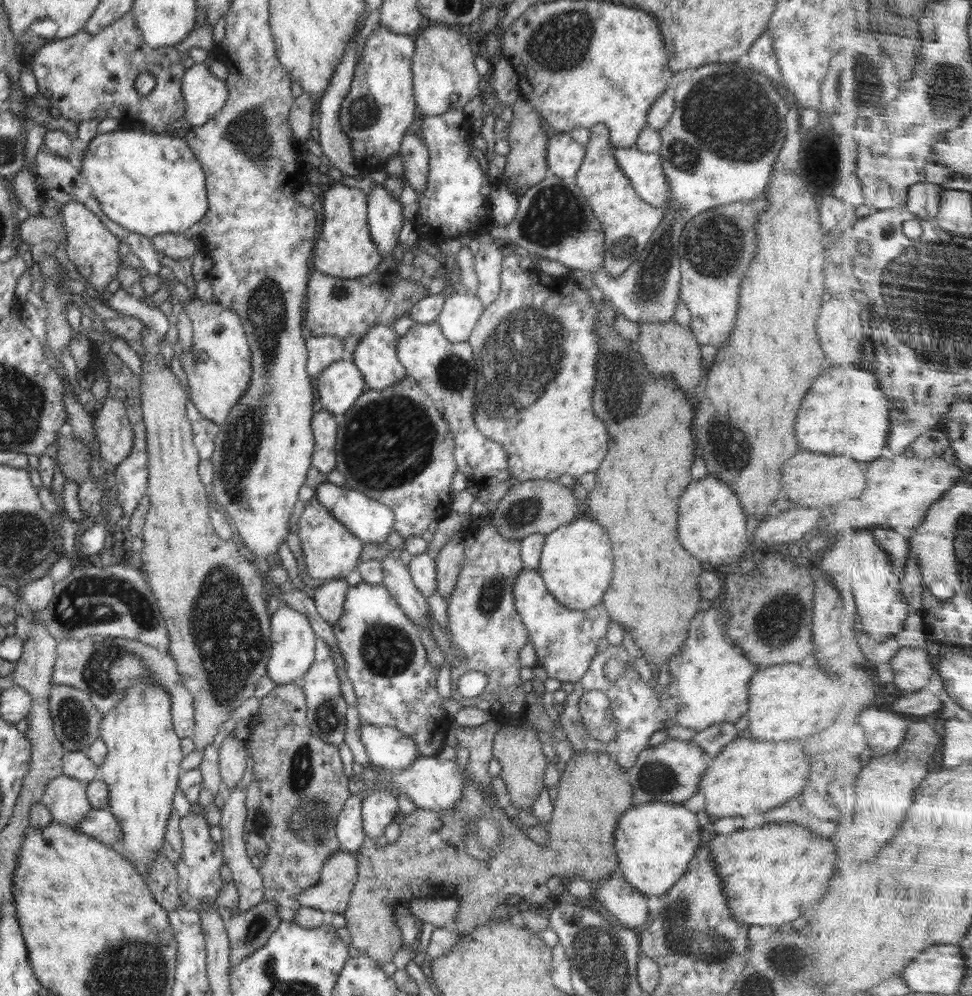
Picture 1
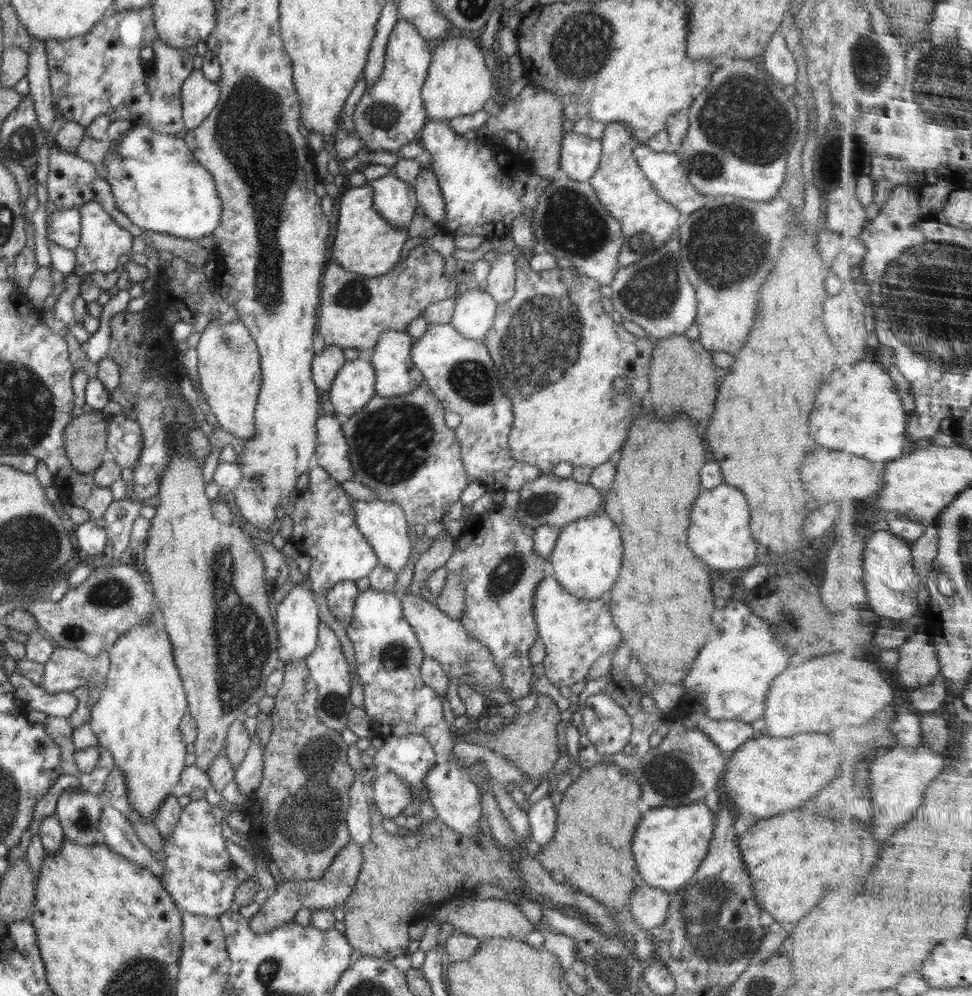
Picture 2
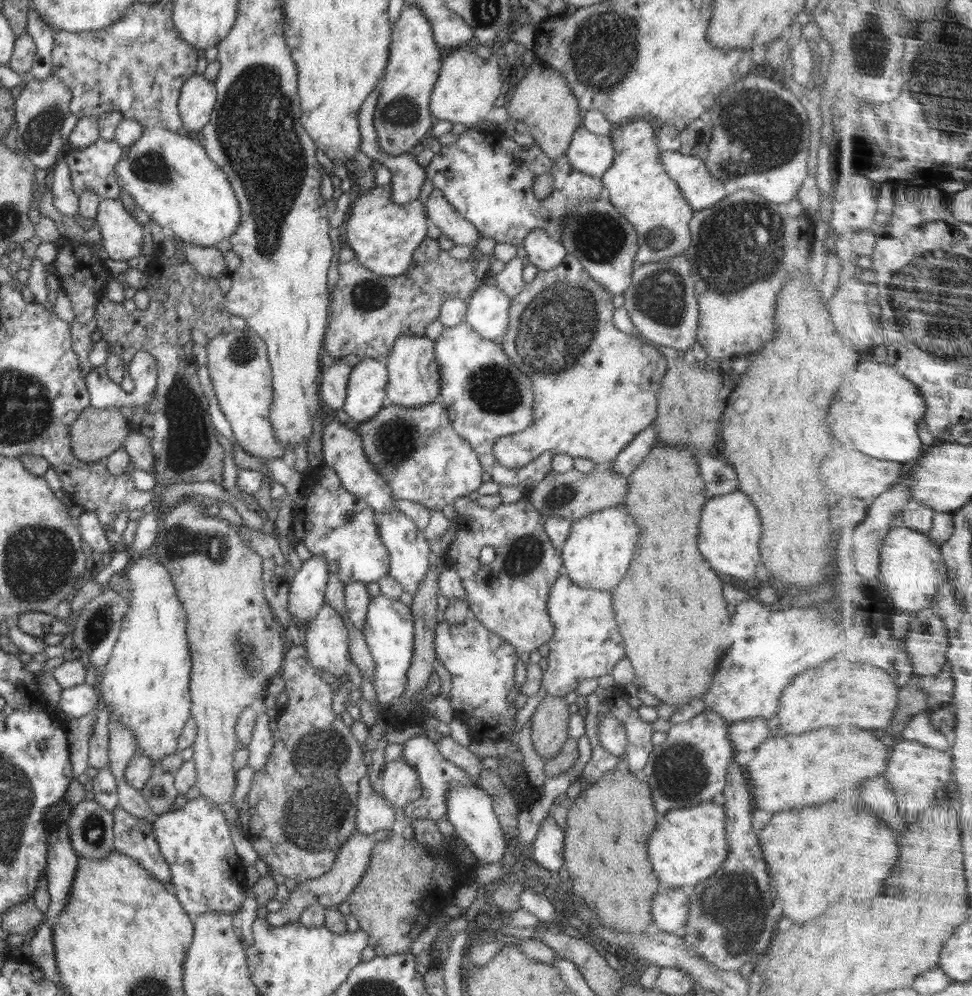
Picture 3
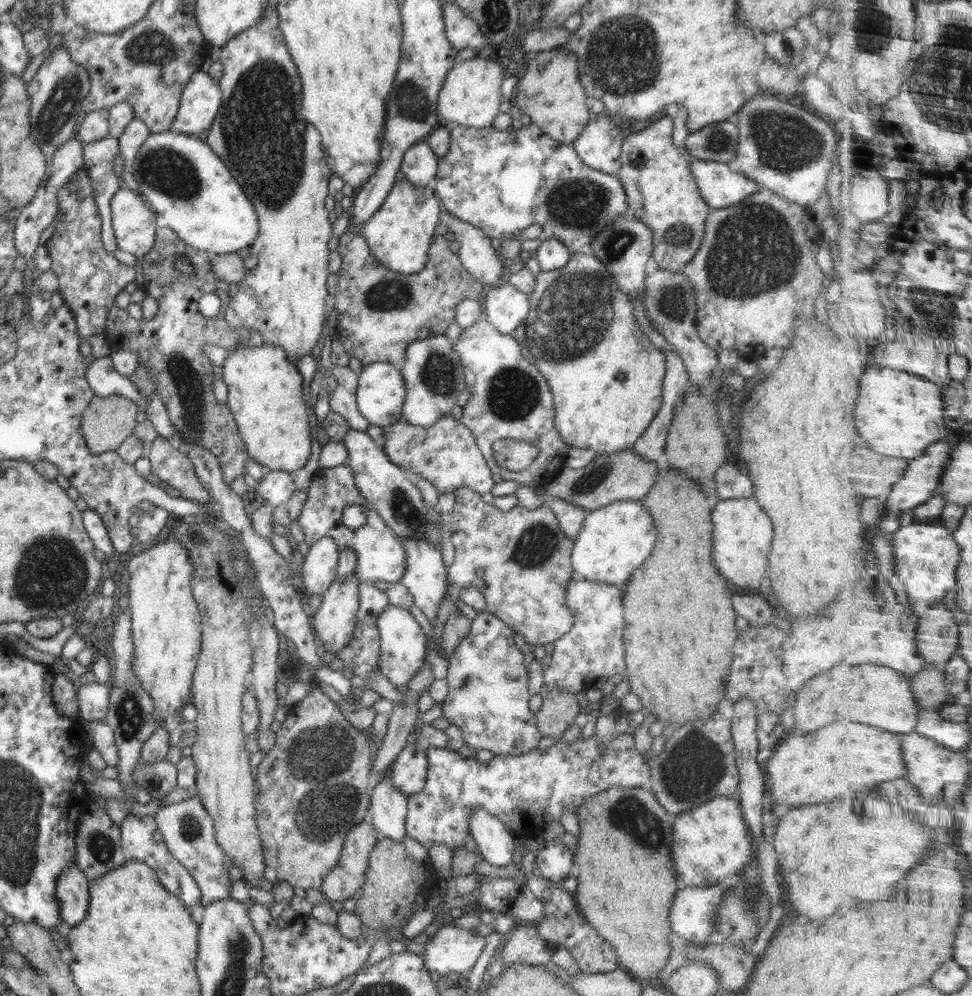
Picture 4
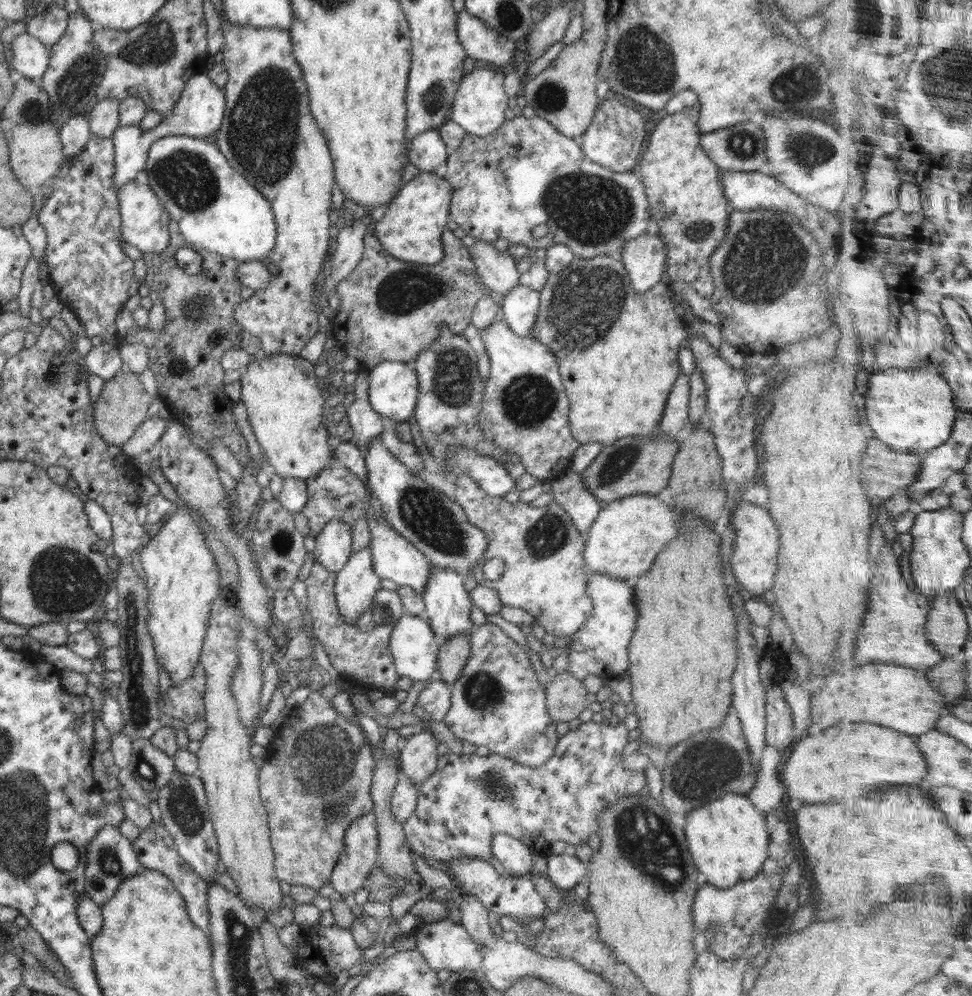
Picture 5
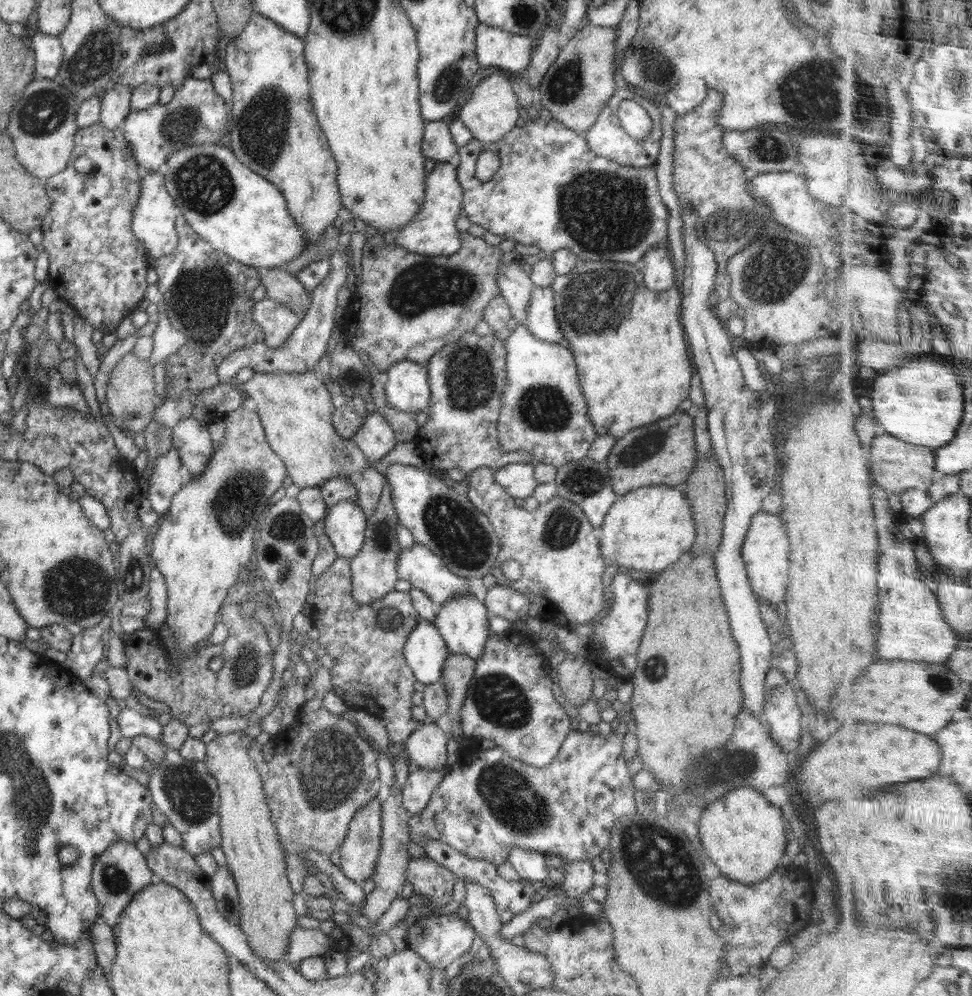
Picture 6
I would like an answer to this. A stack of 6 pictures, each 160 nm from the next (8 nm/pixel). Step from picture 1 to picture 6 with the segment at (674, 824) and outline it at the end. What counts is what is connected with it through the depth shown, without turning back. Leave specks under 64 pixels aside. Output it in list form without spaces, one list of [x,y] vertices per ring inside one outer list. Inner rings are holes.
[[[748,786],[735,788],[719,800],[705,804],[696,814],[696,818],[700,842],[704,848],[703,853],[715,866],[715,874],[723,874],[744,884],[754,884],[767,879],[770,873],[779,868],[779,864],[787,852],[786,833],[790,826],[784,819],[781,810],[771,805],[762,792],[756,791],[756,788]]]

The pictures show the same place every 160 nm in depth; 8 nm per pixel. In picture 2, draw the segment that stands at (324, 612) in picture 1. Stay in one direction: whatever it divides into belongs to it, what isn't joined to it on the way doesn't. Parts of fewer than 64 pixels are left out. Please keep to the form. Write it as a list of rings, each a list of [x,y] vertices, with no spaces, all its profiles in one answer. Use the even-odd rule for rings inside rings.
[[[354,581],[338,582],[321,599],[338,622],[347,626],[352,622],[355,598],[359,590]]]

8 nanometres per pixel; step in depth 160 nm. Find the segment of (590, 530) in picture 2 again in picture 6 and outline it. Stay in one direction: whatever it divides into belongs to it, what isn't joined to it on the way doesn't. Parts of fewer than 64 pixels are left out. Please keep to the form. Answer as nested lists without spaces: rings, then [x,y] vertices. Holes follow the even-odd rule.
[[[650,485],[628,491],[610,507],[601,527],[600,554],[607,565],[618,564],[621,569],[634,568],[656,572],[660,568],[668,568],[682,554],[689,552],[696,538],[692,505],[681,487]]]

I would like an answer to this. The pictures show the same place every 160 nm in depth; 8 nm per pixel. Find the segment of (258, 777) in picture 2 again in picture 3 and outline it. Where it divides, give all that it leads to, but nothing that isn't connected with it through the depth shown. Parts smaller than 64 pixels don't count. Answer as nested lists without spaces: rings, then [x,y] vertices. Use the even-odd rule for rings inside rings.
[[[265,710],[257,715],[251,741],[247,746],[249,750],[247,765],[251,766],[255,772],[265,767],[265,762],[268,760],[274,746],[272,730],[268,727],[269,722],[270,718],[266,715]]]

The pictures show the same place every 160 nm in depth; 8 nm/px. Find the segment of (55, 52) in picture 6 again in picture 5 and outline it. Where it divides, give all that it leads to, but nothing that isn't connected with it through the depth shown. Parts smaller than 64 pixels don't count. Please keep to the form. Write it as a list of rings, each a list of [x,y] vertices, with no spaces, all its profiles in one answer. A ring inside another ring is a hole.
[[[30,33],[19,34],[11,42],[9,48],[9,65],[11,66],[16,77],[23,77],[28,79],[42,78],[42,75],[46,72],[50,62],[50,46],[46,46],[41,40],[38,40]]]

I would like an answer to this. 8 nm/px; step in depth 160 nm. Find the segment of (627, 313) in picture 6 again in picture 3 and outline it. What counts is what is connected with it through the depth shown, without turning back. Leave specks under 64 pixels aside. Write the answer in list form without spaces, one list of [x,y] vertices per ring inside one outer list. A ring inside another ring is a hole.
[[[567,254],[564,260],[550,270],[539,270],[536,277],[530,283],[526,283],[522,290],[511,298],[512,306],[510,306],[510,325],[508,332],[499,340],[500,347],[504,349],[504,353],[516,366],[520,372],[530,376],[532,386],[534,386],[534,396],[536,396],[536,404],[534,404],[532,424],[521,430],[519,433],[514,433],[506,437],[499,437],[492,447],[492,452],[496,460],[502,466],[511,469],[521,469],[532,460],[538,458],[544,452],[552,452],[554,455],[566,454],[574,458],[587,458],[596,465],[610,464],[624,448],[641,433],[646,427],[652,425],[657,418],[657,392],[660,389],[660,382],[664,378],[667,370],[667,360],[659,350],[652,345],[646,345],[640,339],[634,338],[632,335],[625,334],[622,330],[615,328],[613,324],[614,310],[613,304],[614,295],[600,286],[585,270],[580,261],[573,255]]]

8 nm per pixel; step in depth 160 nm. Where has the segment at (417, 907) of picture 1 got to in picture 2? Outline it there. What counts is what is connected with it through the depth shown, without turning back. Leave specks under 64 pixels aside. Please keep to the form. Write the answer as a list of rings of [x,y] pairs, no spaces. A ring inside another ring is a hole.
[[[477,898],[468,899],[463,904],[456,903],[442,904],[433,913],[433,919],[440,923],[448,923],[454,927],[457,933],[462,933],[482,940],[496,937],[516,937],[520,932],[530,934],[536,930],[530,920],[511,900],[505,901],[496,898],[480,900]]]

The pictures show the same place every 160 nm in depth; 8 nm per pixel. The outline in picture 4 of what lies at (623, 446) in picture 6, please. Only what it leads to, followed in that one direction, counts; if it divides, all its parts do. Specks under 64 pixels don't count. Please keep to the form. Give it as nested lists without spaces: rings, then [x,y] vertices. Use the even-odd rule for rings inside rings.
[[[624,449],[612,454],[596,456],[588,466],[579,468],[564,467],[557,477],[547,484],[545,494],[559,496],[564,502],[575,504],[586,511],[593,511],[620,500],[639,500],[656,482],[657,474],[664,467],[664,460],[642,459],[634,450]]]

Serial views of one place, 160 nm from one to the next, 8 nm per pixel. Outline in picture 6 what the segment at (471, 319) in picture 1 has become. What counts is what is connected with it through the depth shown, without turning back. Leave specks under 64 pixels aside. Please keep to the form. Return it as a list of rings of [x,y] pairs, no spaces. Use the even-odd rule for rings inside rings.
[[[550,286],[546,288],[534,287],[530,306],[526,310],[525,328],[540,341],[565,345],[564,333],[556,319],[556,305],[553,300],[553,290]]]

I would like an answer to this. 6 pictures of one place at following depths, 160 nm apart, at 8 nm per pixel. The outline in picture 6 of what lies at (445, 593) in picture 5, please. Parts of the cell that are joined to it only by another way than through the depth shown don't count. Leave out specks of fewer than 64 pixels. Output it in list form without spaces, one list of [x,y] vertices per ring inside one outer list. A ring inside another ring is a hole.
[[[458,595],[441,606],[432,623],[438,629],[450,652],[468,655],[477,661],[477,658],[483,653],[484,645],[491,633],[488,622],[490,617],[486,605],[482,601],[478,601],[474,595]]]

